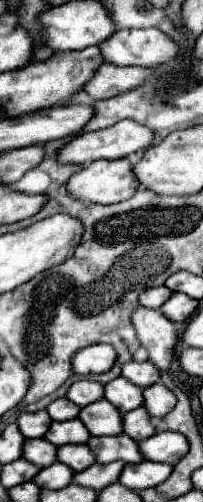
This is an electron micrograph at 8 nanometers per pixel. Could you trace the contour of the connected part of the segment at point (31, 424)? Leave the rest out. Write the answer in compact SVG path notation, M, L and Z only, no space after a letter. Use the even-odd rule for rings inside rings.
M47 410L39 412L25 412L17 418L17 426L25 438L43 438L45 430L49 430L51 418Z

